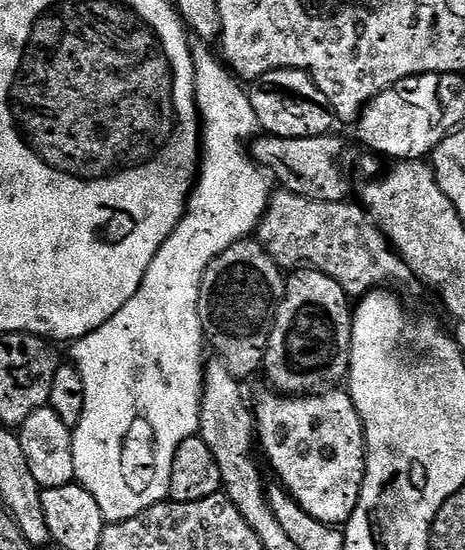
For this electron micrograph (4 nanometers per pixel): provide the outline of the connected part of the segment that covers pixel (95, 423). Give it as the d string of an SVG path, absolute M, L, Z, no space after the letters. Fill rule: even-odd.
M199 41L190 47L194 61L194 99L200 119L200 173L190 191L186 213L168 240L164 240L152 264L148 264L136 296L132 296L132 300L112 316L112 320L77 339L72 346L72 364L80 372L80 380L84 380L84 412L72 427L75 437L72 444L72 460L76 464L74 476L77 485L92 492L107 523L123 522L158 502L167 501L176 448L198 434L204 373L204 335L198 301L204 272L216 256L257 231L266 214L266 205L270 203L272 175L248 153L248 144L253 143L260 130L249 93L210 50L213 49L207 43ZM161 426L166 426L170 433L167 442L162 442Z

